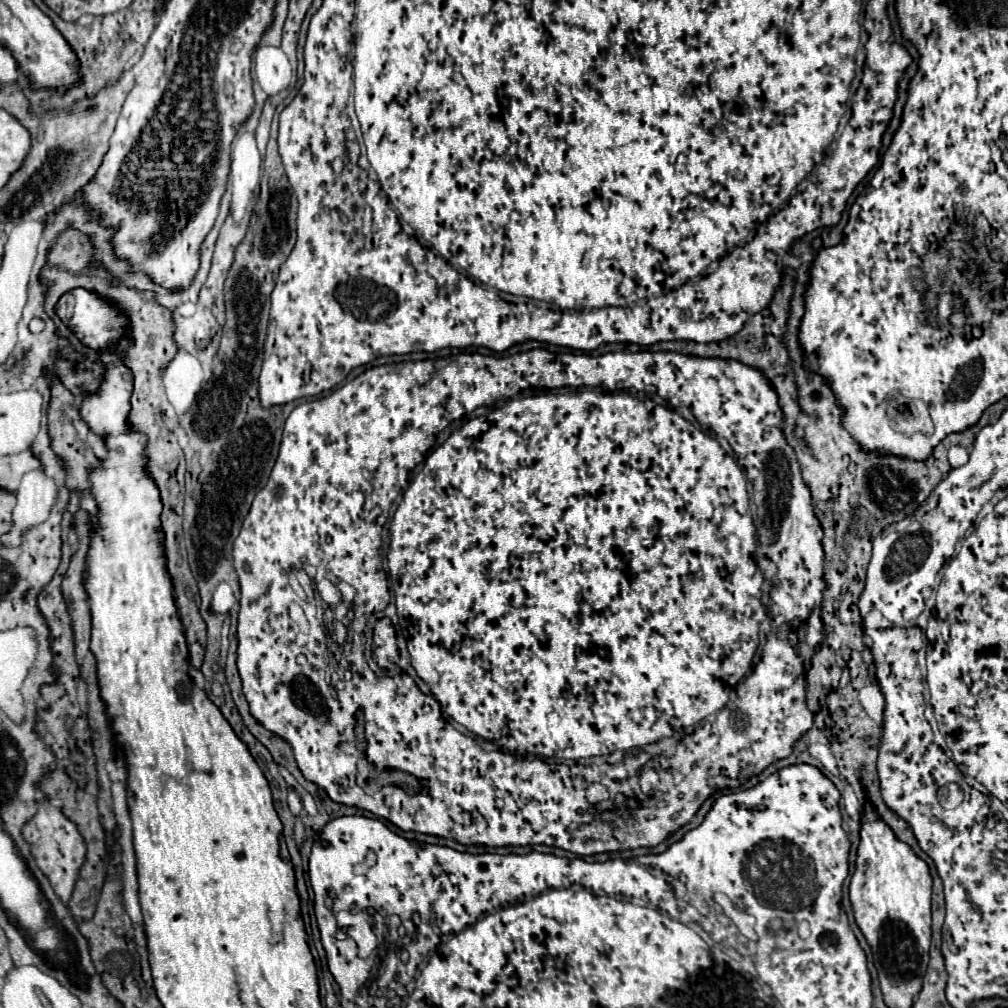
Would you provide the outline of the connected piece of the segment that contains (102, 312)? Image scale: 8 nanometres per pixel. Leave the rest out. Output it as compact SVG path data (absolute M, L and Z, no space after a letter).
M74 289L66 295L62 295L58 305L56 305L56 313L76 333L78 339L82 339L88 347L94 347L94 349L112 345L124 333L122 327L124 327L126 319L118 317L114 307L110 307L106 301L100 301L96 295L92 295L84 289Z

